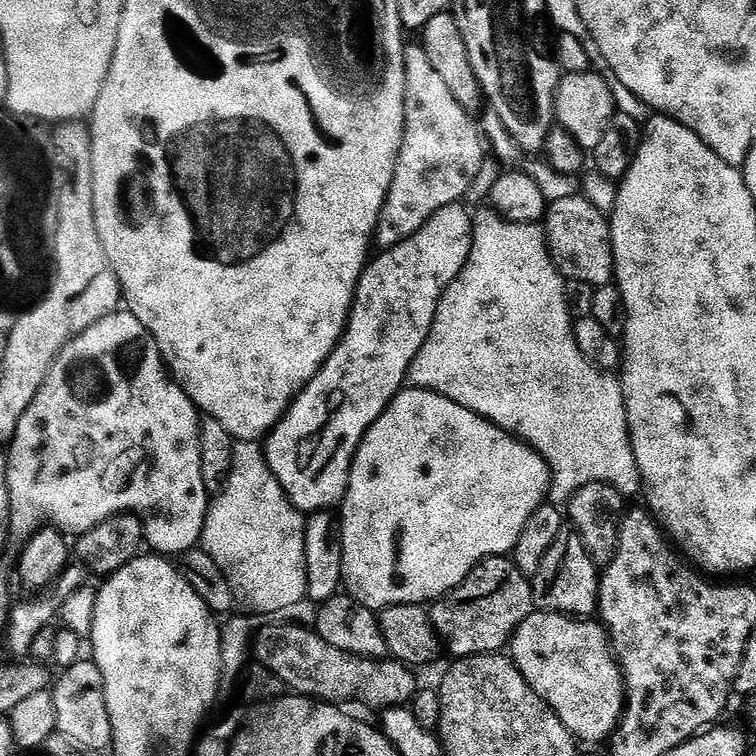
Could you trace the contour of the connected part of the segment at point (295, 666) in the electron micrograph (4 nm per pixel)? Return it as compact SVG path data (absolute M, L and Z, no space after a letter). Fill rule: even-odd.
M273 624L261 627L254 637L254 656L263 668L282 678L285 689L325 702L360 699L379 710L395 710L407 705L418 691L411 667L399 660L366 660L330 646L314 630L296 624Z

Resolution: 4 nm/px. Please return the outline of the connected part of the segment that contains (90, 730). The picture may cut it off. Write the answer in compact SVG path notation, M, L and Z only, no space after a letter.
M81 658L69 668L59 673L60 681L56 688L51 689L54 706L58 710L57 729L74 742L82 742L93 754L108 752L112 747L112 727L108 711L104 708L104 683L102 670L98 670L95 662L88 658Z

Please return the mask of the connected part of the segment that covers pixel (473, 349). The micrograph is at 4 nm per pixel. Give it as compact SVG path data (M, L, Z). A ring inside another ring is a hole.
M495 210L487 211L475 213L472 221L470 258L464 269L458 274L458 278L454 278L454 282L450 282L450 286L442 294L442 298L438 302L438 310L434 314L434 322L430 326L430 334L410 366L407 383L413 388L425 388L442 394L446 398L458 402L458 406L466 406L466 410L474 410L474 414L486 418L491 424L498 425L510 435L517 436L525 444L529 444L543 460L548 462L548 468L552 471L551 503L557 506L563 505L572 499L573 494L579 488L587 484L608 484L614 490L618 490L621 496L631 498L636 491L638 493L641 491L642 477L638 470L638 462L634 458L632 435L628 432L628 415L626 414L623 386L613 373L595 368L586 358L586 354L582 354L582 350L578 350L578 342L574 338L572 329L574 317L572 311L568 309L568 299L564 293L566 281L552 261L552 252L548 248L548 239L544 236L543 227L540 224L519 224L513 220L505 220Z

